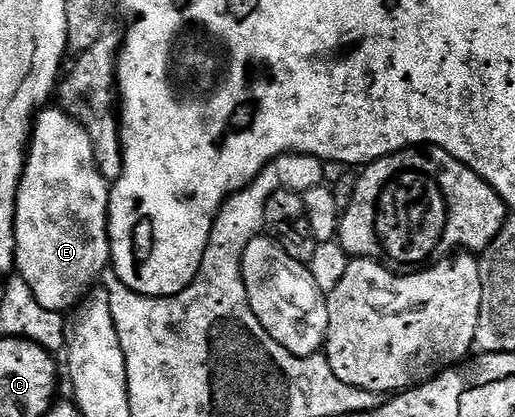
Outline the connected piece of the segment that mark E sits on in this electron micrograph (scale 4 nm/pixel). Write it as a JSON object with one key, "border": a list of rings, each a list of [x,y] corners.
{"border":[[[59,108],[48,109],[41,109],[36,116],[32,127],[32,136],[28,143],[28,157],[24,159],[24,175],[20,181],[18,196],[16,197],[16,270],[26,280],[26,284],[30,286],[34,296],[37,297],[38,304],[42,308],[67,312],[101,281],[104,271],[109,269],[112,256],[112,249],[108,243],[108,196],[110,184],[97,170],[94,148],[90,144],[88,134],[80,127],[79,122],[75,122],[70,115],[65,114]]]}

